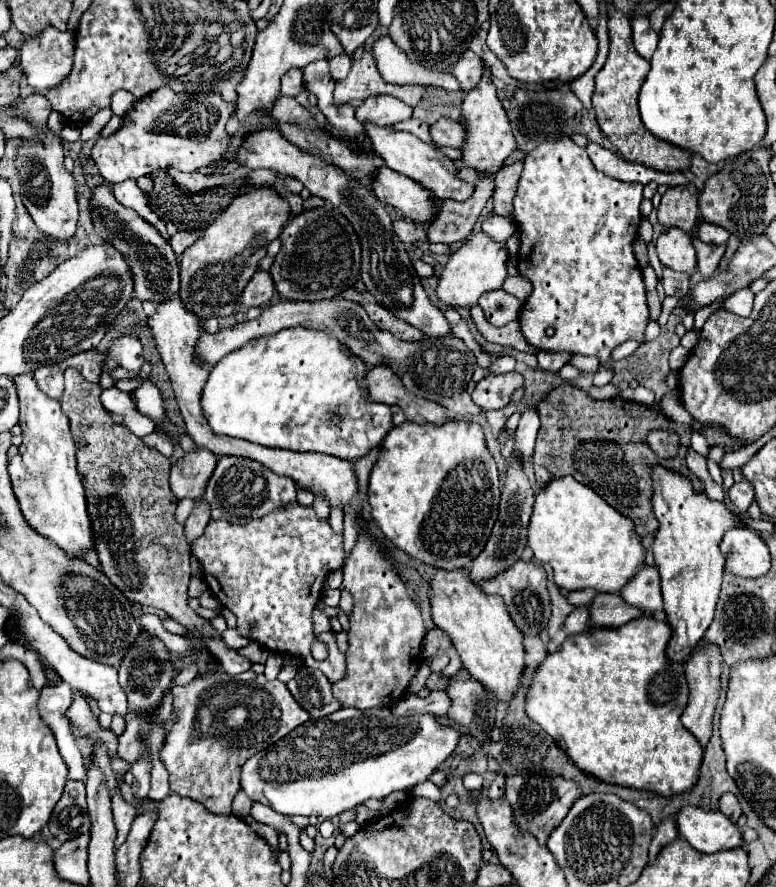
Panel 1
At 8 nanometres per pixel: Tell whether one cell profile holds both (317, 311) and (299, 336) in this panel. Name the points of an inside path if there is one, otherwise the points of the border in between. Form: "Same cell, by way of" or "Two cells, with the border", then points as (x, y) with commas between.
Two cells, with the border (260, 337), (278, 333), (281, 329), (286, 329), (287, 327), (301, 326), (325, 331), (325, 333), (333, 335), (341, 343), (344, 343)

